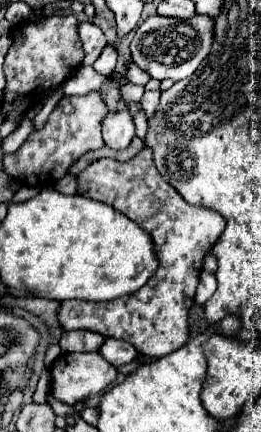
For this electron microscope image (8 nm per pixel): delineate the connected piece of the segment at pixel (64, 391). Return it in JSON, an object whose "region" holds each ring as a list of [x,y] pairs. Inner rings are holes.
{"region":[[[61,353],[51,367],[53,395],[75,405],[103,391],[117,377],[117,369],[99,353]]]}

